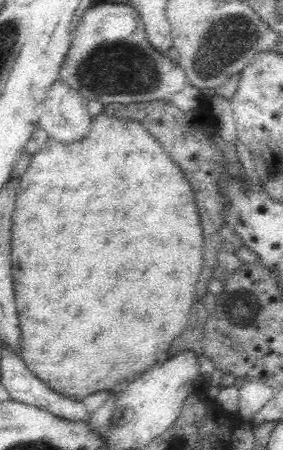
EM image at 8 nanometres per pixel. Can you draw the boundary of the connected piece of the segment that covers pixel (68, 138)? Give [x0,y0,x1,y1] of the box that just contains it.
[39,79,90,143]

